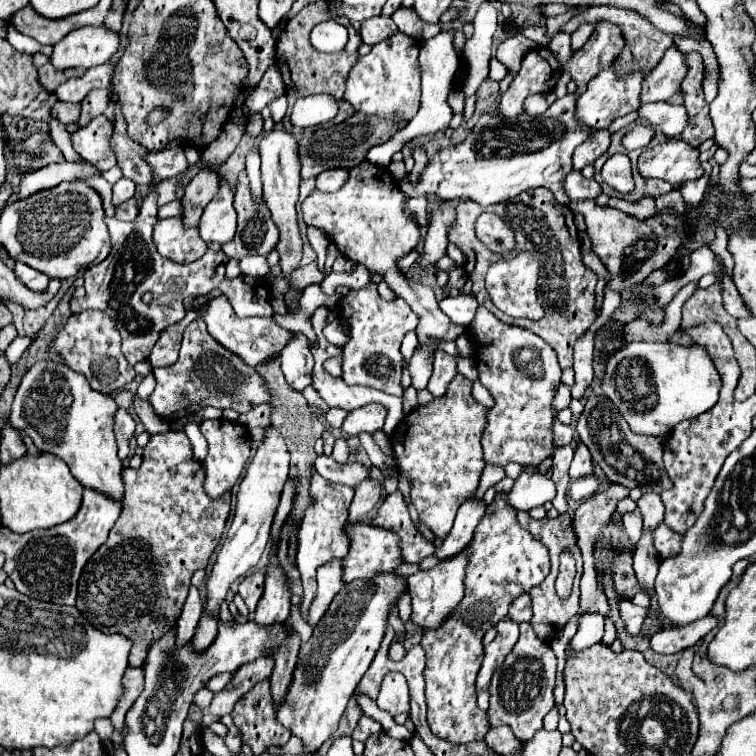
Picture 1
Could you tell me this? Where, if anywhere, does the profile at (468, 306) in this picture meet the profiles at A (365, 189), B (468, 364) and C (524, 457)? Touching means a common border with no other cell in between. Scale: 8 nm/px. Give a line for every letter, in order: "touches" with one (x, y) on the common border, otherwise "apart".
A: touches (449, 317)
B: apart
C: touches (473, 317)

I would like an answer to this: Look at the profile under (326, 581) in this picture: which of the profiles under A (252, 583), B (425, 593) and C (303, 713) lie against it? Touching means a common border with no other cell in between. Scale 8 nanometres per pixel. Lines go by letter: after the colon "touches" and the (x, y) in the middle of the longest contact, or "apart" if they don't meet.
A: apart
B: apart
C: touches (329, 605)

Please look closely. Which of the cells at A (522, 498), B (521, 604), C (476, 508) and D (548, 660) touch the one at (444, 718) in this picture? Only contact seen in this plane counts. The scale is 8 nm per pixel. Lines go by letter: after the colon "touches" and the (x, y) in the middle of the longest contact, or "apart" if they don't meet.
A: touches (510, 504)
B: touches (514, 600)
C: touches (478, 524)
D: touches (488, 720)

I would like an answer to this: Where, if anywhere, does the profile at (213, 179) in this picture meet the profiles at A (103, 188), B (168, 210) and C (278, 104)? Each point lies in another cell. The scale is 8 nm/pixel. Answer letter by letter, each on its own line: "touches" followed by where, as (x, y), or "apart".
A: apart
B: touches (182, 206)
C: apart

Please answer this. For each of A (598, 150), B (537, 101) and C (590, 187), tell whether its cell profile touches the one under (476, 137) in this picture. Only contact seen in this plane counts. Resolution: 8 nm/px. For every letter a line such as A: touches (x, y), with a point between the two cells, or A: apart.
A: touches (578, 146)
B: touches (543, 111)
C: touches (563, 185)

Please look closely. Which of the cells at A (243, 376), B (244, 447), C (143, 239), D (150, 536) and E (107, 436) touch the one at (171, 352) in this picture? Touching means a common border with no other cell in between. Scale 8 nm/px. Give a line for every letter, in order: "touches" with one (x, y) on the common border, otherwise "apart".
A: touches (180, 347)
B: apart
C: touches (160, 332)
D: apart
E: apart

